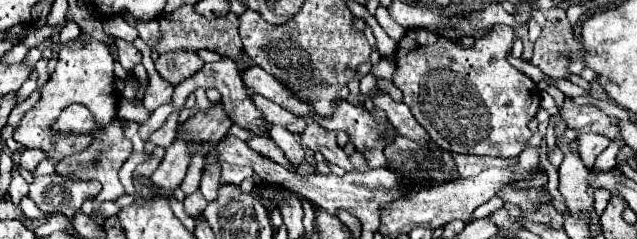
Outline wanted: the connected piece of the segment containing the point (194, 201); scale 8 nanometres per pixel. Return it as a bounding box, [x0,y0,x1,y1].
[183,189,207,217]

